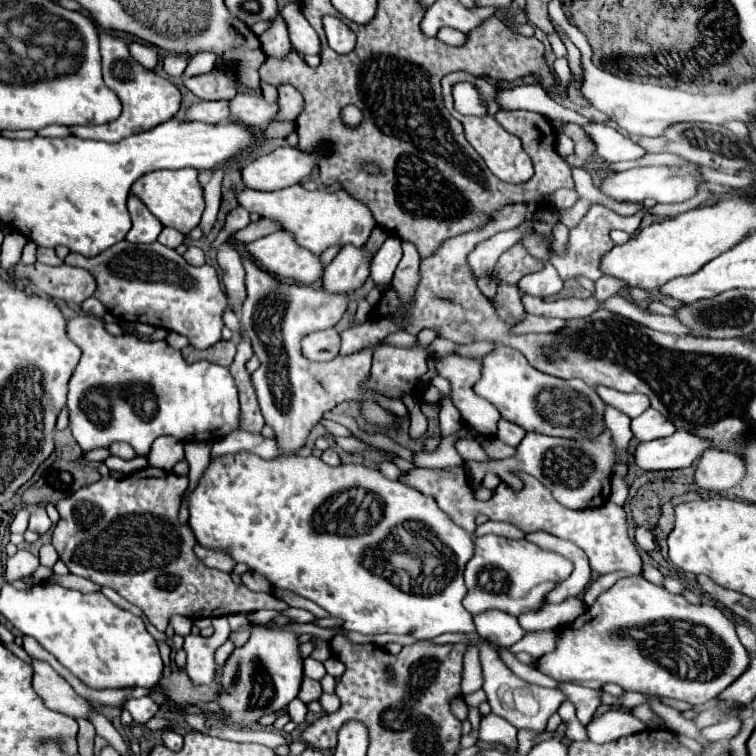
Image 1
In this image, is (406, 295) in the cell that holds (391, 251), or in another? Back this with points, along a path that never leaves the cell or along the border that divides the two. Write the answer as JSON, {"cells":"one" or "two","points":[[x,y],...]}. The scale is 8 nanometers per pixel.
{"cells":"two","points":[[391,286],[394,273],[396,272],[396,269],[398,268],[398,265],[400,264],[400,261],[403,257],[401,240]]}

